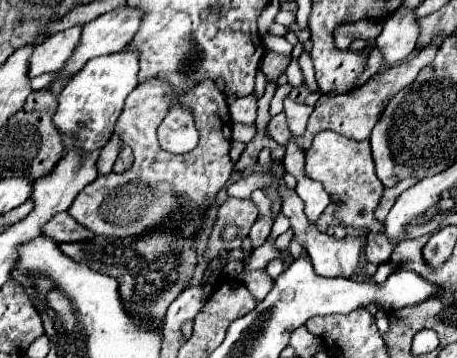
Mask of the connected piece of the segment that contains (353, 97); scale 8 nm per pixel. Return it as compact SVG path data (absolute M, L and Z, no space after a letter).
M438 46L424 48L424 52L416 54L416 56L410 58L410 60L406 60L406 64L388 68L386 72L382 72L380 76L376 76L376 80L370 78L362 88L350 90L350 92L346 92L346 94L336 94L336 96L324 94L324 96L320 98L320 104L316 106L316 110L314 110L311 114L312 116L310 115L309 117L304 136L295 136L291 133L287 126L287 119L284 112L271 118L267 126L269 136L283 146L292 138L296 145L300 146L303 150L310 148L314 136L316 136L318 132L322 132L322 130L332 130L332 132L338 132L338 134L348 136L348 138L354 138L354 140L366 140L366 138L370 136L374 124L378 122L380 110L384 108L384 104L386 104L398 90L402 90L406 84L414 82L414 78L418 76L418 72L434 60L436 50L438 50Z

